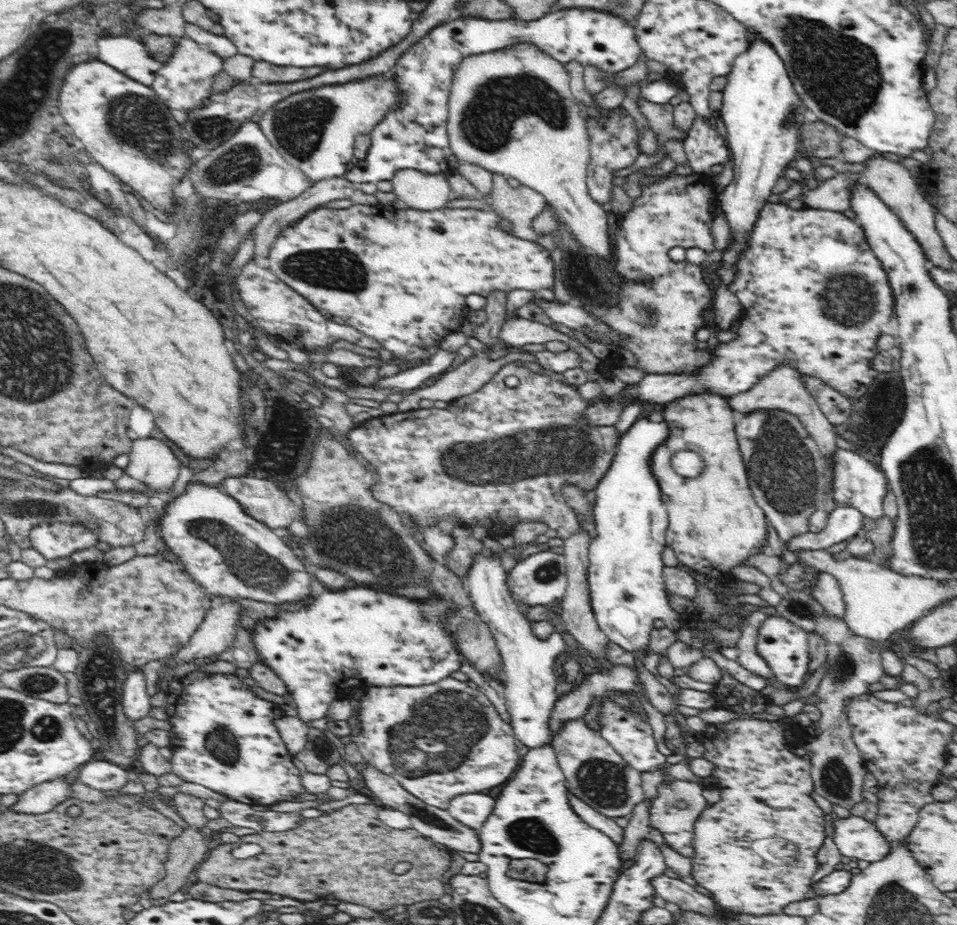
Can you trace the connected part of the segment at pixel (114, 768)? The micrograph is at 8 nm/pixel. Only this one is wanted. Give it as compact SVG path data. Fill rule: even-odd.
M92 760L81 765L71 777L71 782L81 782L96 790L108 791L123 788L128 773L122 765L107 760Z

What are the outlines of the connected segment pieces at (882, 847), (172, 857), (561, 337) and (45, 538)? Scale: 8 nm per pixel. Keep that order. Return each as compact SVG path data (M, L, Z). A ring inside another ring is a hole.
M851 814L848 818L835 816L833 826L834 843L844 856L875 863L890 852L890 843L874 822Z
M197 827L182 828L182 834L170 841L165 878L150 890L150 900L168 898L190 884L188 876L204 862L211 847Z
M522 317L507 319L501 326L499 338L502 342L517 347L524 346L524 344L545 344L550 340L565 342L574 350L580 346L578 340L560 333L558 329Z
M38 523L29 532L30 543L45 560L68 558L75 552L97 547L99 536L80 523Z

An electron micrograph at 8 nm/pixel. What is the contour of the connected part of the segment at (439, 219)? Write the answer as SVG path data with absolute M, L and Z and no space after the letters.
M353 204L347 209L334 209L334 207L318 207L305 214L300 220L284 227L278 238L271 244L268 258L270 269L282 282L292 287L298 294L301 294L306 300L310 301L319 311L332 314L332 316L340 316L344 322L354 327L356 330L374 338L376 343L380 343L382 348L393 352L396 360L407 360L410 365L414 363L420 364L424 359L428 359L436 354L439 349L438 340L444 339L444 336L436 336L434 332L430 332L430 322L428 320L436 320L442 312L446 314L446 318L454 318L452 314L452 306L460 306L460 302L465 302L466 296L469 294L480 294L487 296L493 290L502 290L509 293L514 289L532 290L538 292L542 288L550 288L554 286L554 263L550 257L550 251L546 251L544 247L537 242L528 241L518 238L512 234L506 233L502 229L501 216L494 210L481 210L473 208L448 208L447 206L436 210L418 210L418 209L393 209L384 207L381 211L374 208L374 205Z

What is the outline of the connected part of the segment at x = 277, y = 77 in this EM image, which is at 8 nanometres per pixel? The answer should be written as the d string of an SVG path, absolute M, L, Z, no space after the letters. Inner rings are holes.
M255 61L252 78L260 83L296 82L306 80L316 74L322 74L326 68L312 66L312 68L296 68L296 66L274 66L268 61Z

